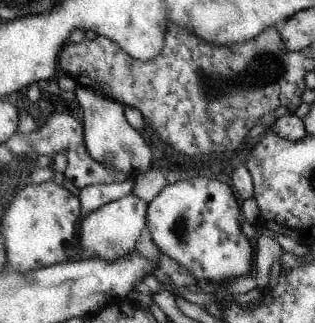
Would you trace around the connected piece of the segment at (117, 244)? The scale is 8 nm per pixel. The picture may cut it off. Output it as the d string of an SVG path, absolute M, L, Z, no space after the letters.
M132 193L121 199L106 203L83 217L80 230L80 245L91 249L94 256L101 260L115 262L133 252L139 235L145 229L145 211L147 203Z

